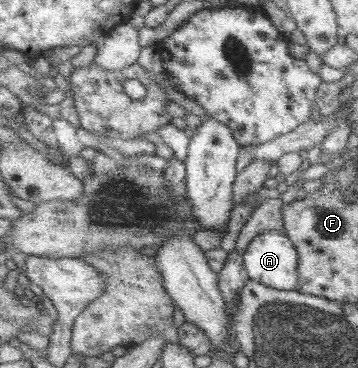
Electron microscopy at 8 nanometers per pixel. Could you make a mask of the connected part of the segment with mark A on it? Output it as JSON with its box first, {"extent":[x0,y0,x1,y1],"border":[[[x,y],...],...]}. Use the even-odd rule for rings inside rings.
{"extent":[242,229,299,290],"border":[[[268,229],[253,238],[246,247],[247,251],[242,255],[243,263],[249,277],[253,281],[263,282],[275,289],[299,290],[299,254],[294,242],[285,231]]]}

